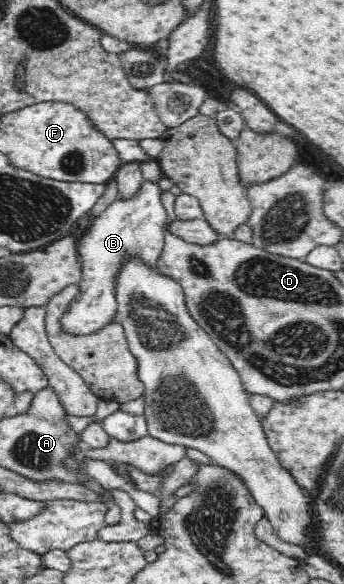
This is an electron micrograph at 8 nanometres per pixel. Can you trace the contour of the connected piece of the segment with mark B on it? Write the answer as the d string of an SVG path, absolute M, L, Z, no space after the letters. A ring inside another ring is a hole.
M151 182L143 185L129 199L116 199L97 219L90 224L76 241L76 251L81 262L81 279L77 283L79 292L59 317L63 334L67 336L89 336L105 330L118 321L117 277L123 265L138 259L143 265L156 267L160 256L167 209L161 204L159 188Z

